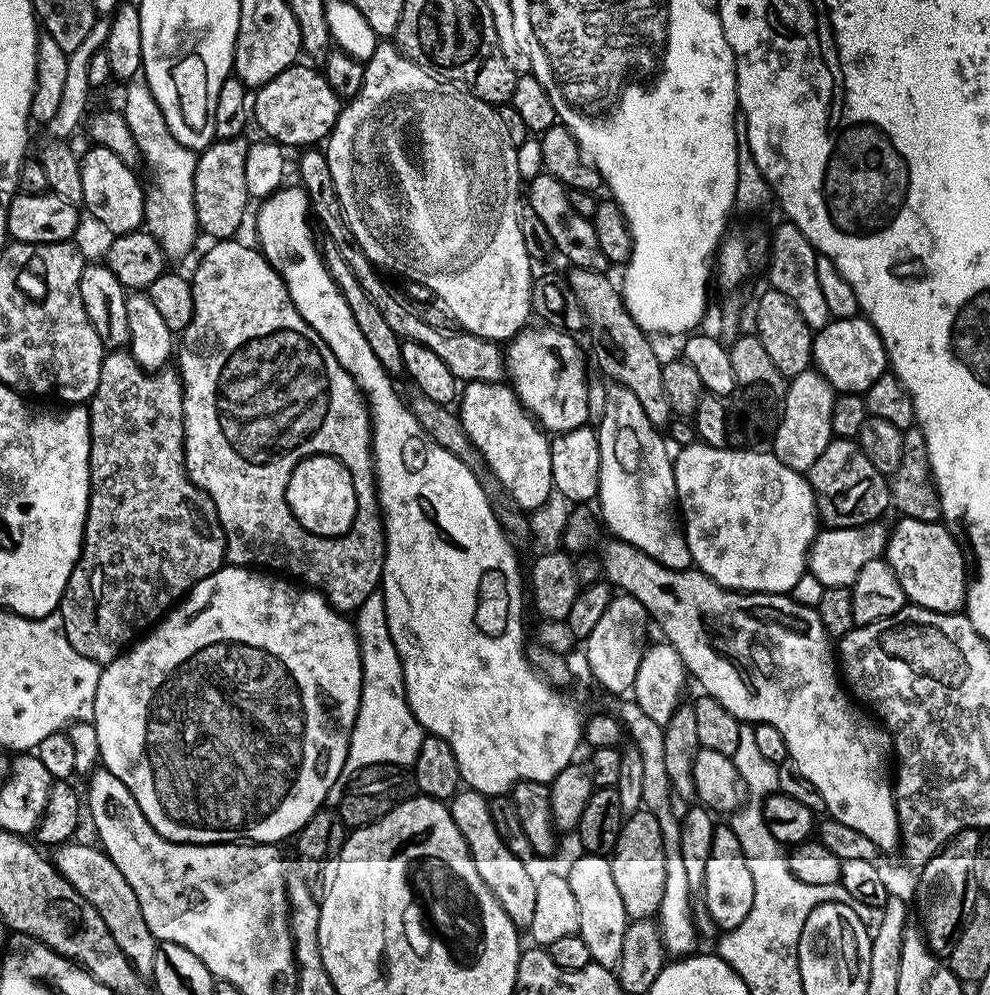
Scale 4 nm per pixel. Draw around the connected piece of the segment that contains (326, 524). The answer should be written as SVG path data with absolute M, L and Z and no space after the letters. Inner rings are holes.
M332 454L322 457L312 468L312 484L299 484L298 474L289 473L285 483L285 501L290 505L298 522L304 529L319 537L333 538L336 533L350 530L360 508L360 492L357 491L356 477L338 458Z

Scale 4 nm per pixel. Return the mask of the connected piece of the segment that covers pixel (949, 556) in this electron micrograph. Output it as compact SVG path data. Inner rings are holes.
M900 518L897 521L897 524L891 525L890 528L886 559L894 570L905 597L917 608L925 608L935 612L959 613L964 608L964 599L968 593L968 581L970 579L964 549L948 533L948 529L944 527L943 523L918 522L914 518Z

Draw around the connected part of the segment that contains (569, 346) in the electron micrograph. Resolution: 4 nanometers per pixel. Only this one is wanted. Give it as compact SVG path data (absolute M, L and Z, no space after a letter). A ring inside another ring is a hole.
M525 327L523 332L507 341L506 364L510 369L510 386L532 419L549 433L559 434L585 427L590 376L584 373L577 337L556 328L532 327Z

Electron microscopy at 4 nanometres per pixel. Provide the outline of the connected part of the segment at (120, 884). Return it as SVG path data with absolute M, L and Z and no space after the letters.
M69 842L61 844L55 849L54 863L56 868L102 914L102 922L106 922L106 927L110 929L110 934L114 934L114 942L122 946L122 954L134 966L134 970L140 976L145 978L151 977L154 970L154 954L158 943L156 936L146 926L146 918L142 918L142 906L138 906L138 898L134 890L130 890L130 882L122 878L122 870L110 862L110 858L99 848L88 844L76 844Z

